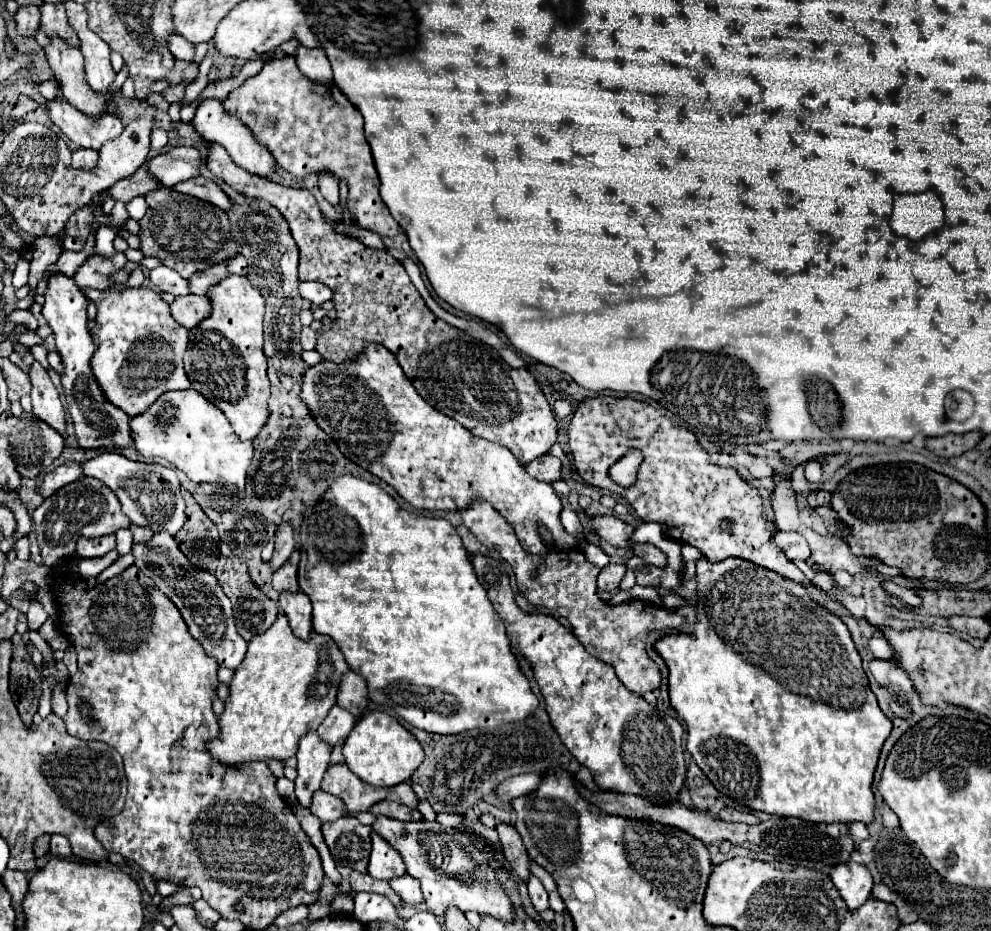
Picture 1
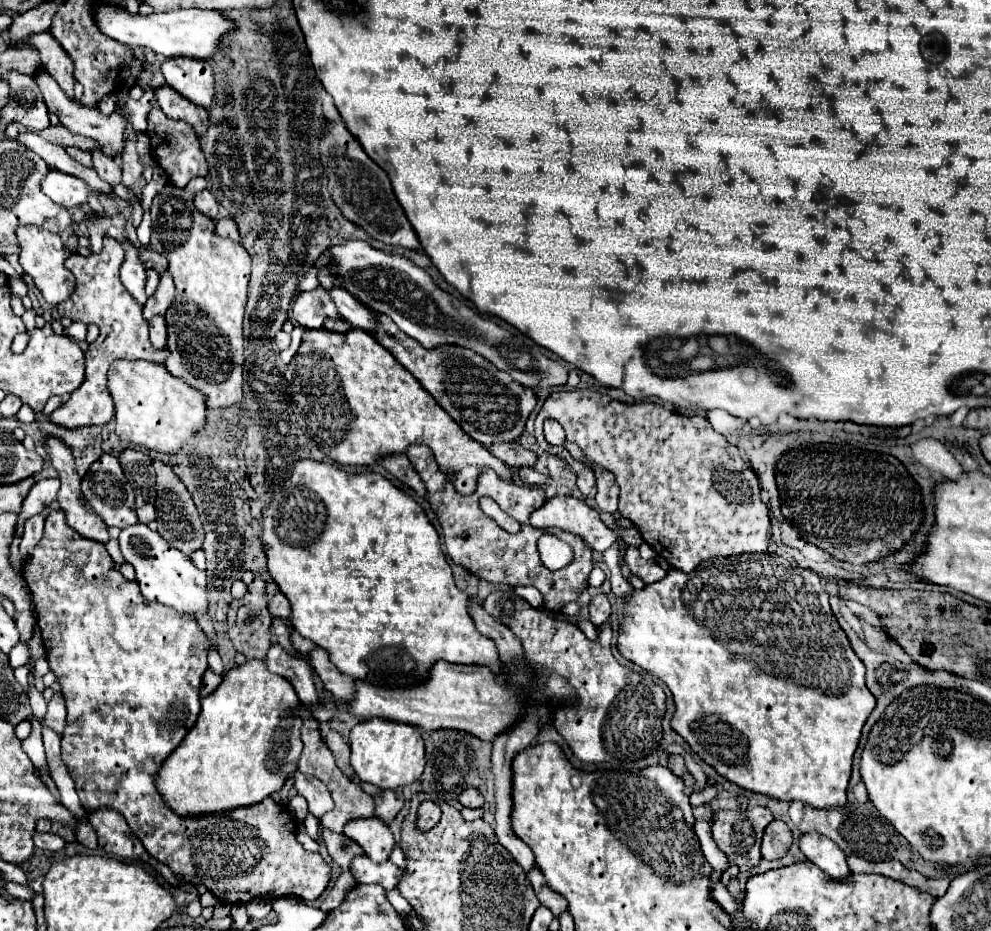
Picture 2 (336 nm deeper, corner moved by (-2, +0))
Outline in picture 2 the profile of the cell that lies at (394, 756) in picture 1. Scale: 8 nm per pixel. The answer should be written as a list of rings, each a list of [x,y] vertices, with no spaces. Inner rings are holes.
[[[382,718],[358,722],[350,732],[350,750],[352,768],[358,774],[358,778],[382,790],[396,790],[400,786],[416,782],[426,766],[426,750],[420,730],[408,724],[398,724]]]

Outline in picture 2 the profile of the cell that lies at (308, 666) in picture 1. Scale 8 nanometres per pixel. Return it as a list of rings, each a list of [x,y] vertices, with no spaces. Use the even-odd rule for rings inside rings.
[[[248,660],[230,670],[222,684],[210,696],[202,698],[202,710],[194,728],[158,770],[156,788],[162,800],[166,800],[166,806],[180,816],[206,816],[210,812],[230,812],[240,806],[258,804],[278,792],[288,776],[296,772],[302,752],[302,718],[298,716],[298,702],[290,682],[272,674],[264,660]]]

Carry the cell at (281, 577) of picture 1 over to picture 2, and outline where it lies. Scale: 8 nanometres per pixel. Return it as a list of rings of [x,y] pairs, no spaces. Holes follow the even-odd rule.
[[[268,582],[266,586],[266,600],[268,600],[268,610],[274,618],[290,618],[290,602],[282,592],[274,586],[274,582]]]

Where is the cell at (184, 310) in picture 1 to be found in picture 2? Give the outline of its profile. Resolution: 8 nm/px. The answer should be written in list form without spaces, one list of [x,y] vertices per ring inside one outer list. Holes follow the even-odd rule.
[[[154,316],[150,320],[150,342],[154,344],[154,348],[166,346],[166,322],[162,316]]]

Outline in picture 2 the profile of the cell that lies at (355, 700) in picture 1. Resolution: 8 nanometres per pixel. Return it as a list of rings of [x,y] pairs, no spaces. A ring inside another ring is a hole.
[[[314,648],[308,652],[308,660],[314,666],[316,674],[322,678],[324,688],[340,698],[342,702],[348,702],[354,696],[354,680],[334,668],[334,664],[328,660],[328,652],[322,648]]]

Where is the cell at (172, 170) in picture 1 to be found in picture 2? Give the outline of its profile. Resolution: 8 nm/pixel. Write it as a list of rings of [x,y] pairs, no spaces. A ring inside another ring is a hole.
[[[50,170],[40,184],[42,192],[54,200],[56,204],[62,204],[64,208],[74,208],[74,206],[82,206],[88,200],[88,194],[96,194],[88,184],[84,184],[82,180],[70,176],[70,174],[62,174],[58,170]]]

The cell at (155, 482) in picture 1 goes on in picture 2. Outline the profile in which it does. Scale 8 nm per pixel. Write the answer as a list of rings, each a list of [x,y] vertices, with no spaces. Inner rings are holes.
[[[58,478],[40,480],[40,482],[36,482],[36,484],[30,488],[28,496],[24,498],[22,512],[20,512],[20,516],[18,516],[16,536],[22,534],[22,530],[24,530],[24,522],[26,522],[30,516],[44,512],[44,510],[46,510],[46,508],[56,500],[58,488],[60,488],[60,480],[58,480]]]

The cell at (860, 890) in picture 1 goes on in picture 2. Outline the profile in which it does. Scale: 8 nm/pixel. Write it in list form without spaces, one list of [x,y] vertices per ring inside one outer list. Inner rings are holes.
[[[806,832],[800,836],[798,846],[802,854],[814,862],[820,870],[824,870],[830,878],[840,880],[850,874],[848,864],[846,864],[846,854],[826,836],[818,832]]]

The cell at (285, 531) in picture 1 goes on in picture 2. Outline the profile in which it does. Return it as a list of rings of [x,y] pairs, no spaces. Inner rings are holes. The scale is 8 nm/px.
[[[256,578],[244,598],[232,600],[228,610],[228,636],[246,658],[264,658],[270,648],[270,622],[266,610],[266,584]]]

